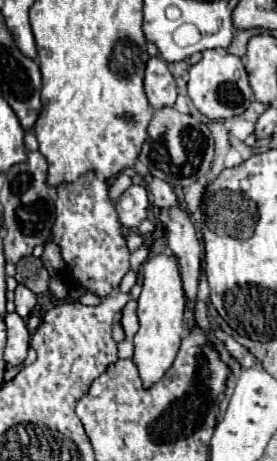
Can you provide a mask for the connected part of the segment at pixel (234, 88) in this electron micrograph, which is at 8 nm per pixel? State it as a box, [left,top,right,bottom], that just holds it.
[188,49,254,119]

